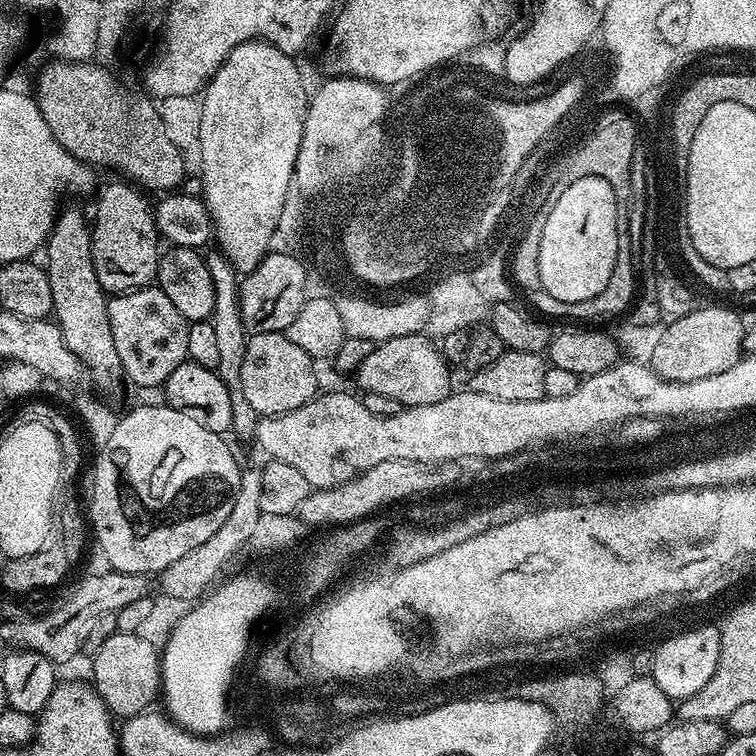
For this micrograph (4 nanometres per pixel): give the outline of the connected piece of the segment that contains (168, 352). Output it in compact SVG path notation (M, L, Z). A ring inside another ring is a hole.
M158 286L139 288L133 292L122 292L113 295L108 302L108 313L110 314L110 334L114 334L114 350L118 350L120 367L123 375L128 376L140 388L159 389L178 370L178 366L188 359L186 350L186 334L188 333L189 321L178 314L178 309L171 304L170 298L162 294Z

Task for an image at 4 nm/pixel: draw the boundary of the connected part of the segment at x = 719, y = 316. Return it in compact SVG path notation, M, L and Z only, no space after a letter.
M697 306L661 331L650 367L670 382L694 382L698 378L710 378L710 374L722 374L722 370L730 370L734 362L742 359L745 327L739 314L728 308Z

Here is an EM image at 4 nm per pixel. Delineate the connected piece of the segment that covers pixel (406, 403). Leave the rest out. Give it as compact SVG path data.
M400 335L381 341L356 373L361 391L394 398L403 407L429 405L451 395L450 366L439 352L437 343L424 335Z

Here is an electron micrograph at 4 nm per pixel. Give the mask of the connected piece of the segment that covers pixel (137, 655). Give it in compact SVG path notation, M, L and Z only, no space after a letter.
M115 631L108 636L100 646L95 649L96 657L92 660L92 677L91 683L94 685L96 692L104 699L109 712L116 718L127 718L136 716L140 712L149 711L156 698L161 695L161 653L144 637L139 631L132 633L122 633Z

